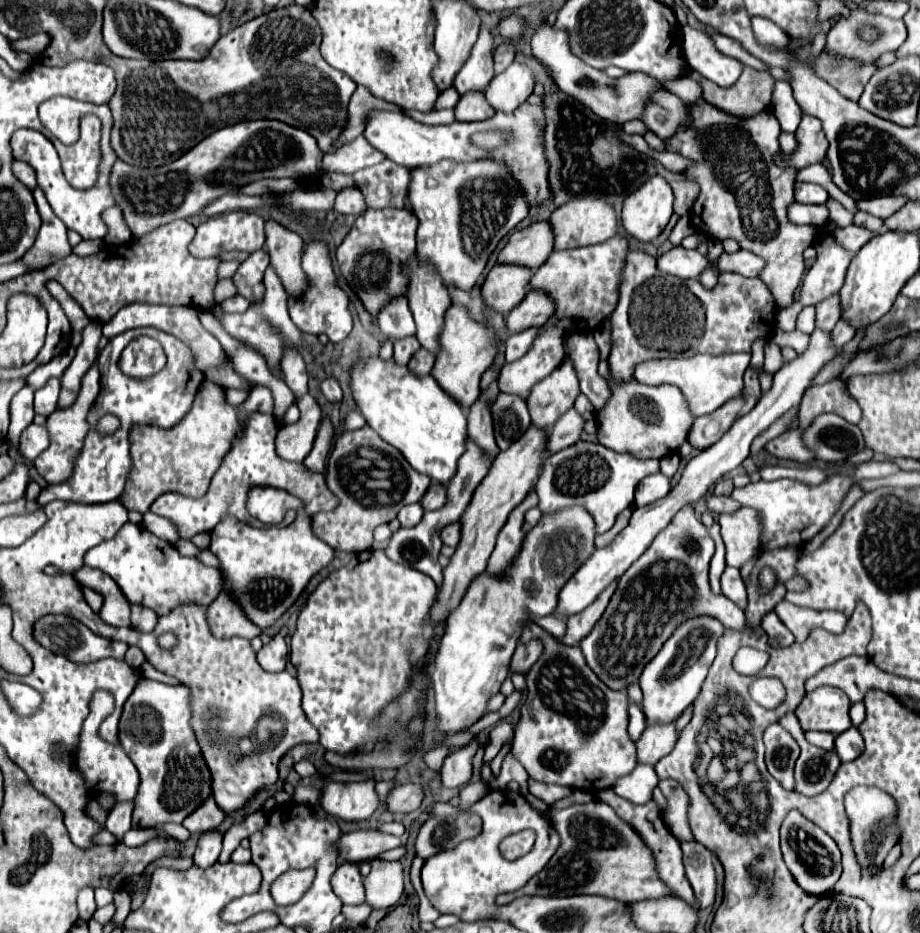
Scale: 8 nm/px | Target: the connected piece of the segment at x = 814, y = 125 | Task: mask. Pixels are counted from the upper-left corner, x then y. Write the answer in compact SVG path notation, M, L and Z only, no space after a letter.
M802 115L802 121L796 129L796 139L798 139L798 149L792 155L784 155L786 157L784 161L788 161L788 165L802 169L806 165L822 161L828 149L828 141L822 133L820 119Z

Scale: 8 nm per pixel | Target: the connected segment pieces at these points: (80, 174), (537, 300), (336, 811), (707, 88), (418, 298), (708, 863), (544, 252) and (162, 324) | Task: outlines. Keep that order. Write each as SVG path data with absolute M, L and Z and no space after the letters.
M96 115L80 119L80 137L74 145L54 143L68 183L76 189L90 189L98 181L102 125Z
M530 289L520 305L516 305L506 319L506 325L512 333L520 333L528 327L542 327L548 323L552 313L556 311L556 303L538 289Z
M374 781L330 783L322 789L320 807L324 807L328 815L344 821L364 821L378 807Z
M744 67L742 75L732 87L718 87L710 81L704 81L700 75L690 73L690 77L702 87L702 97L714 107L726 109L732 115L746 117L748 113L758 113L768 109L774 79L766 71L756 71L752 67Z
M418 259L412 261L412 279L408 285L410 311L416 321L416 339L424 349L438 355L440 333L444 327L444 317L452 299L442 285L436 271L430 267L420 267Z
M682 843L686 877L694 889L700 909L712 907L716 899L716 871L712 863L712 851L700 843Z
M538 221L526 229L514 231L510 241L502 249L498 261L538 269L552 255L552 251L554 251L554 229L550 221Z
M132 303L132 305L126 305L124 309L120 309L108 323L104 323L102 327L102 333L110 339L110 337L116 337L128 329L134 329L134 327L156 327L160 331L166 331L174 337L178 337L180 341L184 341L192 353L194 353L194 361L196 365L202 369L202 371L210 371L210 369L218 369L222 363L224 363L224 351L218 343L218 339L214 339L214 335L210 335L200 319L198 319L198 313L196 309L192 307L170 307L170 305L150 305L150 303Z

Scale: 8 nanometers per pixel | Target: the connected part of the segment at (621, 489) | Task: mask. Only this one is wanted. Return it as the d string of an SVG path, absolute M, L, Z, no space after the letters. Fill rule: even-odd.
M578 441L576 445L566 447L564 451L552 453L544 465L540 479L536 483L536 495L540 499L538 507L544 515L558 513L560 509L580 505L596 521L596 533L606 533L616 517L632 505L636 485L650 473L658 471L656 459L636 459L628 453L616 453L606 449L600 443L586 443ZM574 465L574 467L572 467Z

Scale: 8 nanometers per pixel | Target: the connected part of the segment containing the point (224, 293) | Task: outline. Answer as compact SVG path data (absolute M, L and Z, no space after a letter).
M222 279L222 281L218 281L214 295L216 295L216 299L218 299L220 303L222 303L224 299L228 299L228 297L234 297L234 295L238 295L234 281L232 281L232 279Z

